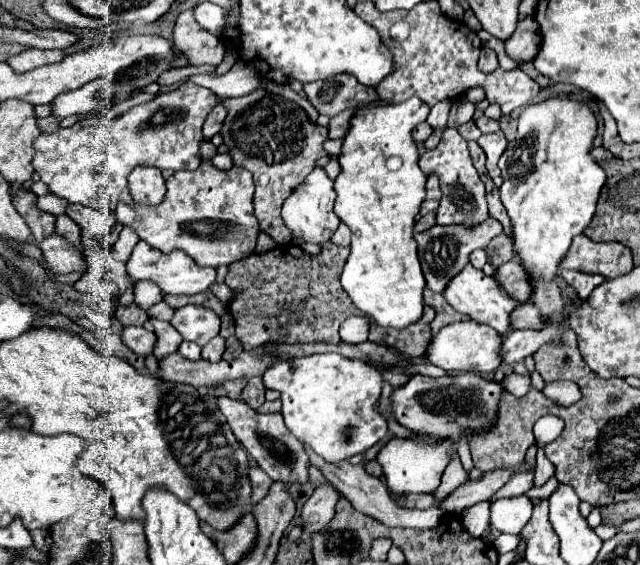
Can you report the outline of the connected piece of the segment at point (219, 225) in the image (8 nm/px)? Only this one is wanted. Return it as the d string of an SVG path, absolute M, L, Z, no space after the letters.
M203 161L199 169L177 171L167 179L167 195L159 207L119 203L115 221L133 227L143 241L163 253L181 249L201 267L231 265L251 255L257 243L259 223L255 227L253 193L255 183L247 169L221 171L211 161Z

